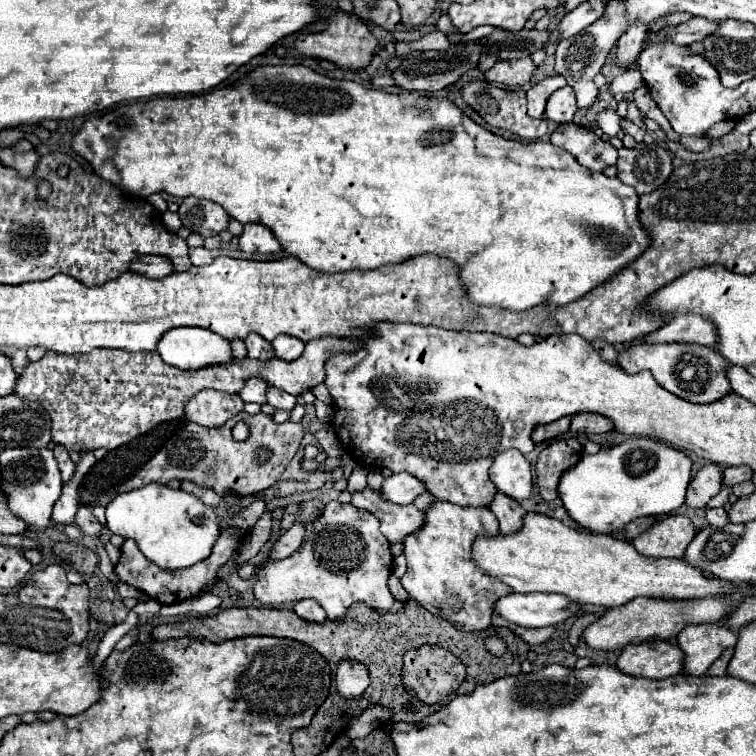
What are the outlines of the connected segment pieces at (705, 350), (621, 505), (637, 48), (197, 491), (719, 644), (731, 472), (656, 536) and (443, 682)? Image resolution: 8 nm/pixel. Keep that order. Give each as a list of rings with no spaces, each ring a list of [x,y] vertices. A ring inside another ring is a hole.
[[[634,342],[632,348],[618,352],[618,362],[628,374],[650,370],[660,386],[668,392],[696,404],[710,404],[730,394],[730,382],[726,378],[726,360],[708,346],[698,344],[640,344]]]
[[[630,438],[618,446],[602,448],[594,456],[582,456],[582,460],[572,468],[568,468],[568,472],[564,472],[564,476],[560,478],[558,496],[568,516],[580,528],[592,534],[614,534],[640,516],[660,516],[680,508],[686,498],[690,476],[692,476],[692,460],[684,452],[650,438]]]
[[[644,24],[628,28],[628,34],[624,34],[618,40],[618,52],[616,52],[618,66],[622,66],[624,70],[628,70],[632,64],[636,64],[642,48],[644,48],[646,36],[648,36],[648,30],[646,30]]]
[[[182,482],[180,488],[186,490],[186,492],[192,492],[194,496],[198,496],[208,506],[218,506],[220,504],[220,496],[216,492],[212,492],[212,490],[208,490],[208,488],[200,488],[200,486],[192,484],[192,482]]]
[[[688,624],[676,644],[684,652],[684,674],[704,676],[712,662],[736,644],[736,632],[718,624]]]
[[[730,466],[724,470],[724,484],[734,486],[752,478],[752,470],[748,466]]]
[[[670,516],[634,538],[632,544],[648,558],[682,558],[694,536],[696,528],[688,516]]]
[[[423,645],[412,648],[404,654],[402,684],[404,688],[426,704],[438,704],[444,696],[452,694],[466,678],[466,669],[460,660],[448,650],[436,645]]]

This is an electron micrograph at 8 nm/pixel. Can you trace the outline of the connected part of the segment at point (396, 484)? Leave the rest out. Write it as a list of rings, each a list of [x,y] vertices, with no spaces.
[[[404,472],[386,478],[380,490],[382,490],[384,498],[388,498],[394,504],[402,504],[402,506],[412,504],[416,496],[426,492],[422,480],[416,480],[416,476],[404,474]]]

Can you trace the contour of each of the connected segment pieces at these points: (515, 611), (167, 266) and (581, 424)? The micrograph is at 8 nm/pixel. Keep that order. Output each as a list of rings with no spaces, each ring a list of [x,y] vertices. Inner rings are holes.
[[[508,594],[494,604],[494,614],[524,628],[554,626],[578,610],[580,604],[560,594]]]
[[[142,256],[132,262],[130,270],[140,272],[148,278],[166,278],[174,272],[172,262],[168,262],[168,258],[164,258],[164,256]]]
[[[576,414],[576,416],[572,416],[572,422],[570,422],[572,434],[578,434],[578,432],[606,434],[606,432],[612,432],[612,430],[614,430],[612,420],[608,420],[602,414]]]

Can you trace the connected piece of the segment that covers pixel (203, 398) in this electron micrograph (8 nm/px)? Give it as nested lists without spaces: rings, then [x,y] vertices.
[[[202,390],[186,404],[186,418],[208,426],[218,428],[238,412],[242,412],[244,402],[238,394],[228,394],[220,390]]]

